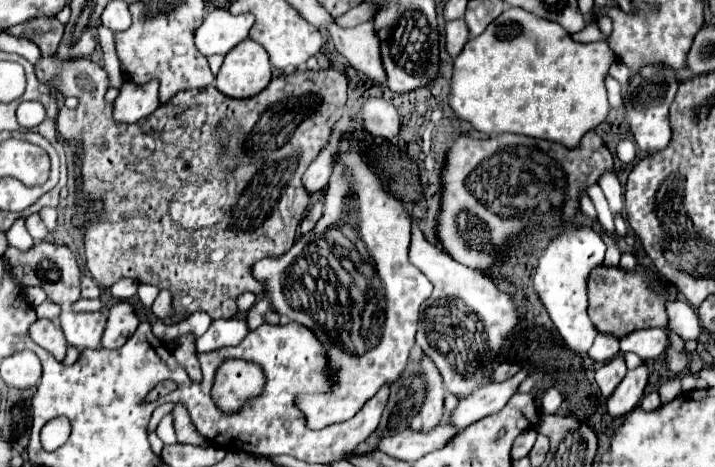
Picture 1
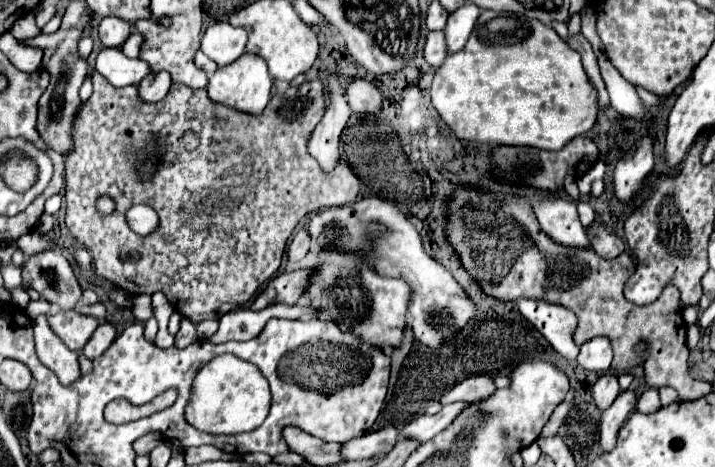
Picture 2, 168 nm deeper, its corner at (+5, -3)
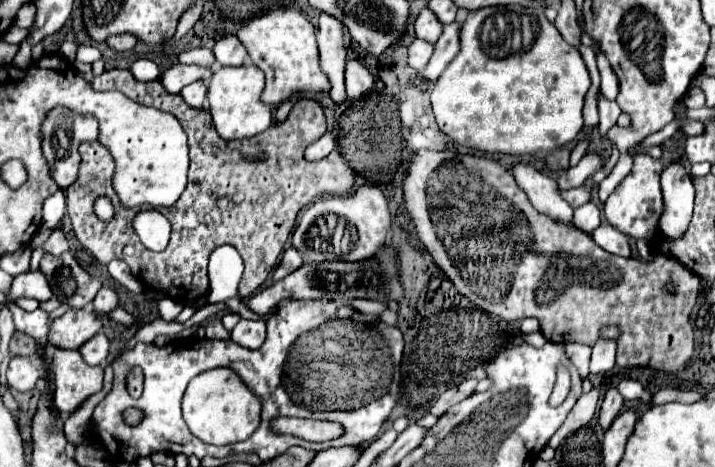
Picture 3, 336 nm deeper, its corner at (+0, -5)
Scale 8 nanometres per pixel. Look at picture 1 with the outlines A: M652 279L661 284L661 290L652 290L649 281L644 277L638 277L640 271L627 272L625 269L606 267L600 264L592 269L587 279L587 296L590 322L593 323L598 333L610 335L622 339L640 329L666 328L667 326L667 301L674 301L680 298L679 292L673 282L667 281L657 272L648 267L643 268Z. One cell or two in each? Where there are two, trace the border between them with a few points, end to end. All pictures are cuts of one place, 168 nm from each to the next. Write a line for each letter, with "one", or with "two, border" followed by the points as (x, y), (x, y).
A: one

